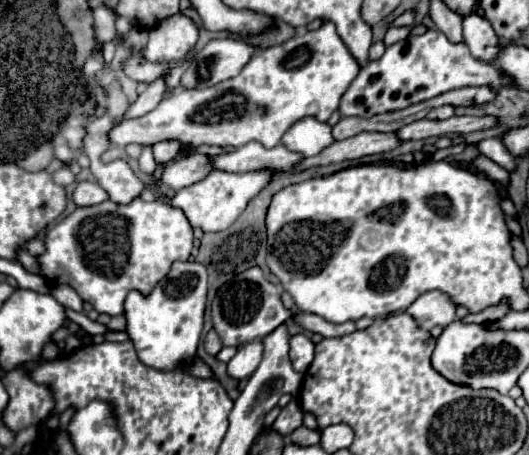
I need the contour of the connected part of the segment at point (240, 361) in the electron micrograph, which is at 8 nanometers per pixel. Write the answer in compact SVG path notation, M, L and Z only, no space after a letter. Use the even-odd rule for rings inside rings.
M261 342L243 344L243 346L237 350L237 354L229 360L229 364L227 364L229 376L233 376L233 378L237 378L237 380L249 378L249 376L255 372L255 368L259 366L261 354L263 354L263 344L261 344Z

